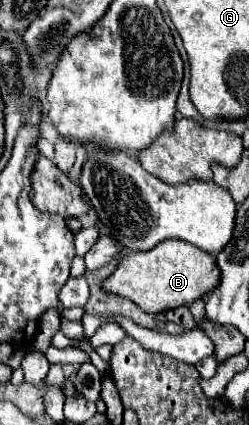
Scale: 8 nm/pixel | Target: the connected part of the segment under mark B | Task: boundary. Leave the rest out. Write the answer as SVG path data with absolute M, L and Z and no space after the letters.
M166 240L148 252L126 252L118 270L104 280L104 290L132 300L148 314L158 314L168 308L190 306L206 294L214 292L220 282L216 260L184 240Z

